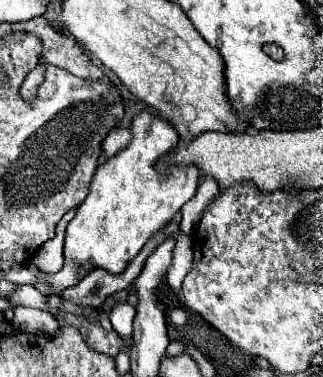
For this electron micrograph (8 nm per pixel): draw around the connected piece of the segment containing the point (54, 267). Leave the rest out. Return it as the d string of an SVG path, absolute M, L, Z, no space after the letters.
M75 210L67 212L67 214L61 218L61 222L57 224L57 234L55 234L55 238L47 240L47 242L37 250L37 254L35 254L35 258L33 258L33 264L35 264L39 270L51 274L51 272L58 272L63 268L63 262L65 262L65 258L63 258L65 230L67 230L67 224L71 222L73 216L75 216Z

